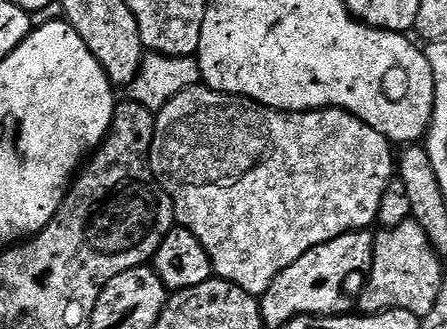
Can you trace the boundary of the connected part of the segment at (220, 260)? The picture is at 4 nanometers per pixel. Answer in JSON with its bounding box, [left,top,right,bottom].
[148,83,395,299]

